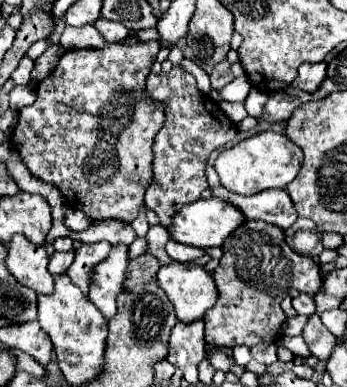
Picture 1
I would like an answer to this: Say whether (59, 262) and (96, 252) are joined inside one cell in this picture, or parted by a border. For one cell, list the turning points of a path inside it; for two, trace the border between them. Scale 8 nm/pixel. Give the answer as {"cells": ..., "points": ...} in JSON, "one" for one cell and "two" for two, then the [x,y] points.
{"cells":"two","points":[[65,274],[66,269],[68,269],[68,267],[70,267],[70,265],[74,262],[75,250]]}

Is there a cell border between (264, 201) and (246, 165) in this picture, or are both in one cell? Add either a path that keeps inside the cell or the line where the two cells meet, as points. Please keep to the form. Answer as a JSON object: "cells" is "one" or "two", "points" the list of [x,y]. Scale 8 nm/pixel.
{"cells":"two","points":[[221,186],[233,194],[243,196],[255,195],[260,193],[260,191],[268,189],[285,189]]}

